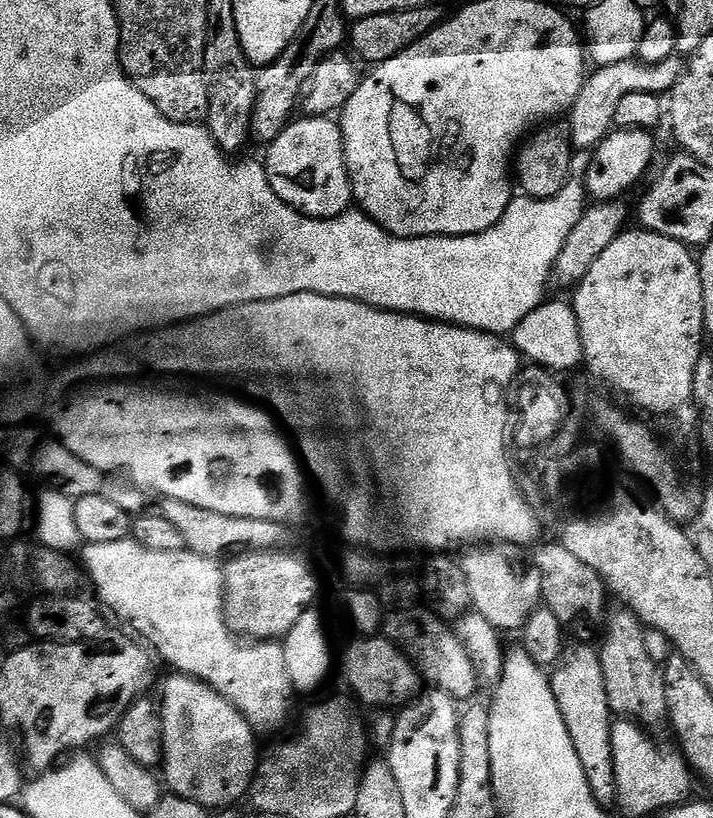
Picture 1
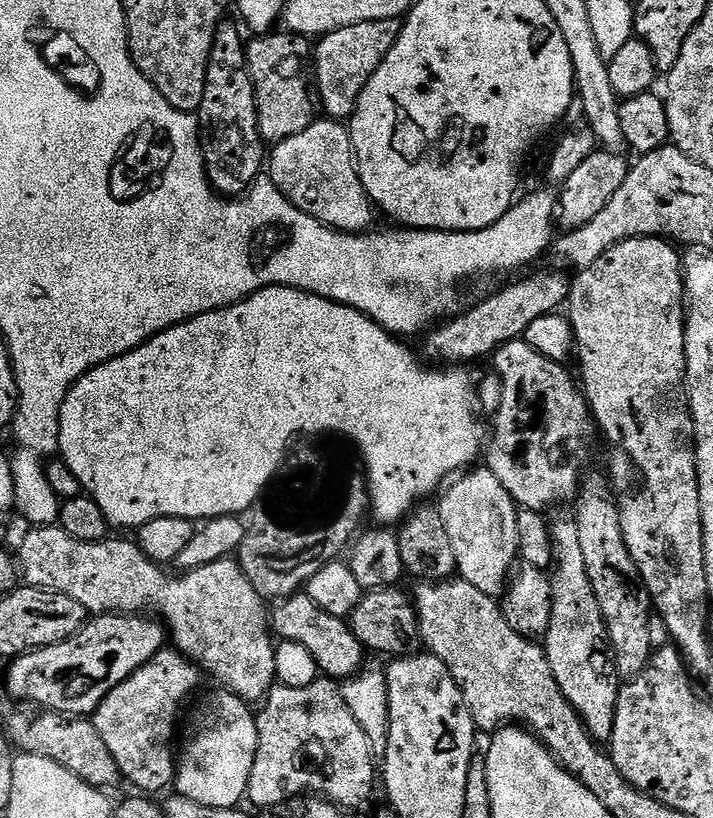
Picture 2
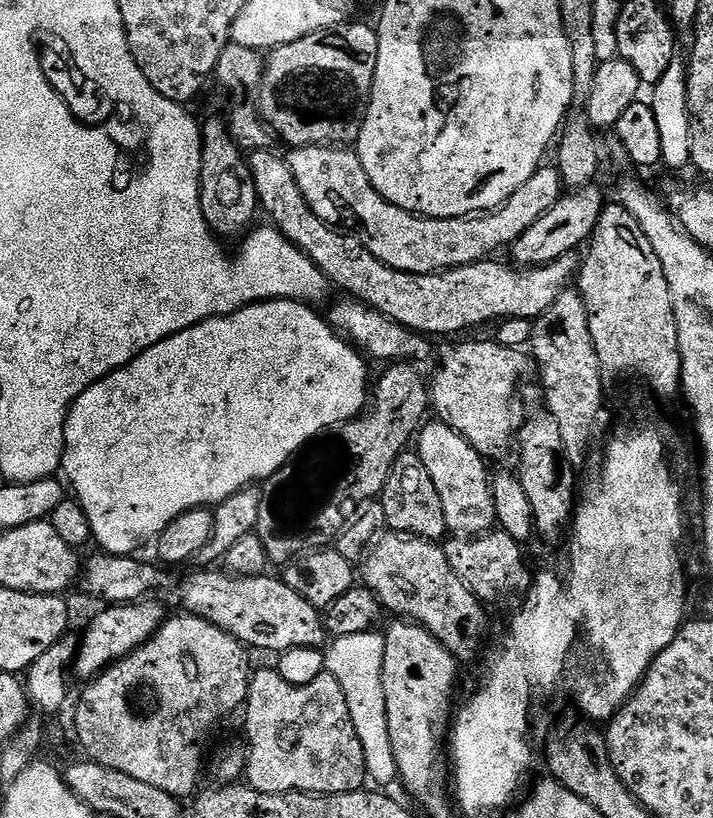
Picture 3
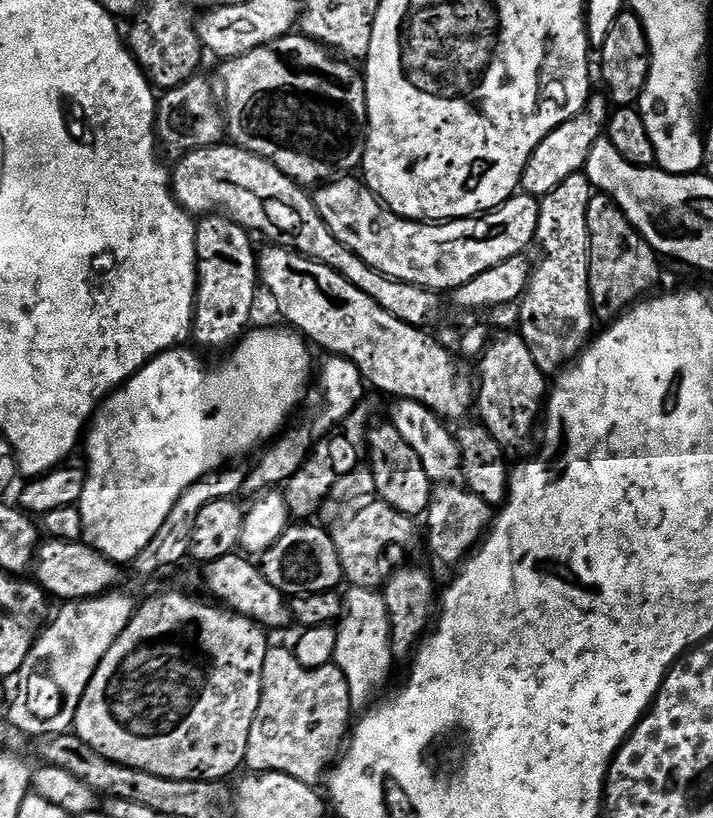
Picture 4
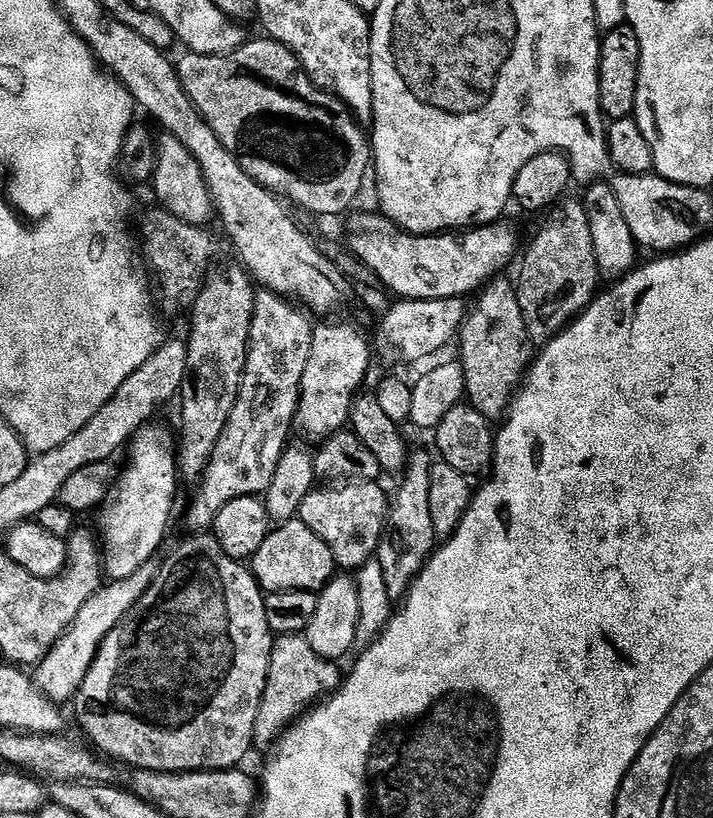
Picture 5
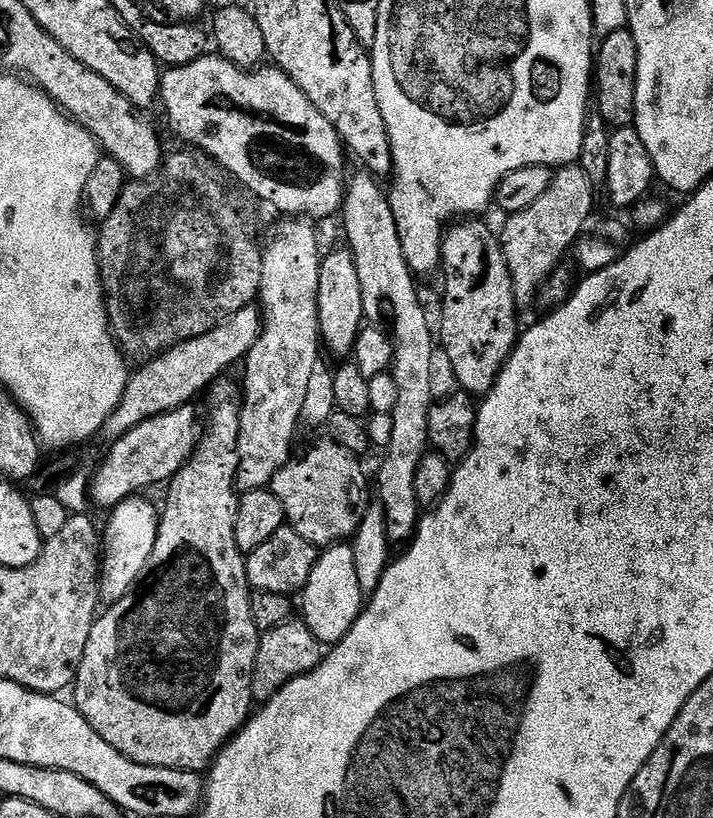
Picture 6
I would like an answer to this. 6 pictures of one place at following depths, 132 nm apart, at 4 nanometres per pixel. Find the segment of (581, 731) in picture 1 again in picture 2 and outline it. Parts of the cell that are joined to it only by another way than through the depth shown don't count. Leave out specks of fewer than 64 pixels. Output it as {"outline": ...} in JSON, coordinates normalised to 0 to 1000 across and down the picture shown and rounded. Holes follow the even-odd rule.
{"outline":[[[806,634],[785,636],[773,642],[774,665],[778,680],[774,688],[773,708],[773,753],[771,765],[760,779],[760,791],[770,806],[777,830],[787,840],[794,857],[805,866],[820,885],[822,892],[842,912],[851,911],[861,897],[861,873],[867,868],[867,853],[872,840],[872,828],[864,817],[864,806],[858,798],[858,786],[847,764],[846,751],[839,741],[836,726],[827,707],[822,702],[820,681],[816,677],[816,663],[811,659],[811,643]]]}

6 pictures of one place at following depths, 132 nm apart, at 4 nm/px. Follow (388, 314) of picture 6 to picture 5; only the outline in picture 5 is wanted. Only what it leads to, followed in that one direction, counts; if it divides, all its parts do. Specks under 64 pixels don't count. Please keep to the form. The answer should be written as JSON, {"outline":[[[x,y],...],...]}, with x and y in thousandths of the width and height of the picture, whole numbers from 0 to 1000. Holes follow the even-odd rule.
{"outline":[[[579,551],[572,560],[572,571],[564,578],[561,593],[547,606],[544,630],[539,633],[539,647],[527,669],[525,683],[536,692],[541,721],[551,736],[565,735],[583,703],[606,681],[614,665],[609,638],[603,633],[603,575],[609,562],[595,553]]]}

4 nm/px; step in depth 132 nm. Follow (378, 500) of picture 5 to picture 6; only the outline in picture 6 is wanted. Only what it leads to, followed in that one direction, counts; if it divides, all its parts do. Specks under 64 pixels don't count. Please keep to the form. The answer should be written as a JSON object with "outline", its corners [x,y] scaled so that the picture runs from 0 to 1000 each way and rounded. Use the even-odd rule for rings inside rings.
{"outline":[[[454,535],[422,562],[415,561],[405,561],[398,572],[384,579],[379,593],[390,614],[396,614],[403,644],[424,653],[445,672],[492,661],[519,620],[519,582],[511,578],[502,557],[464,535]]]}

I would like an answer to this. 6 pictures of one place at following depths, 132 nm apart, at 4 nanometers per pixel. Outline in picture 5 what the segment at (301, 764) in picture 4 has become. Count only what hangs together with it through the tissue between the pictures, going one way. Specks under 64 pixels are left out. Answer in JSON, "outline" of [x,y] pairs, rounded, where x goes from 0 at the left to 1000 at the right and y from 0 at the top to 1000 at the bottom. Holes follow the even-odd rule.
{"outline":[[[398,775],[386,784],[379,800],[379,819],[373,829],[373,844],[362,863],[362,878],[356,883],[355,911],[360,916],[380,916],[387,906],[439,863],[466,850],[480,835],[478,813],[459,807],[435,791],[431,776]]]}

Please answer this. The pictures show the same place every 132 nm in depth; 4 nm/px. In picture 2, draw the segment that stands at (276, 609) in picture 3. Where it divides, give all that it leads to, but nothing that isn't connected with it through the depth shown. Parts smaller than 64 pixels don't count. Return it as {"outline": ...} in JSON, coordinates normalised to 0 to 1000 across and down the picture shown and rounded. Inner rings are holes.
{"outline":[[[414,726],[404,732],[394,732],[388,748],[379,753],[379,767],[393,782],[418,785],[418,790],[429,790],[435,800],[440,800],[440,809],[456,828],[473,834],[482,834],[501,825],[512,815],[513,793],[496,780],[487,757],[457,751],[452,741],[446,741],[431,726]]]}

